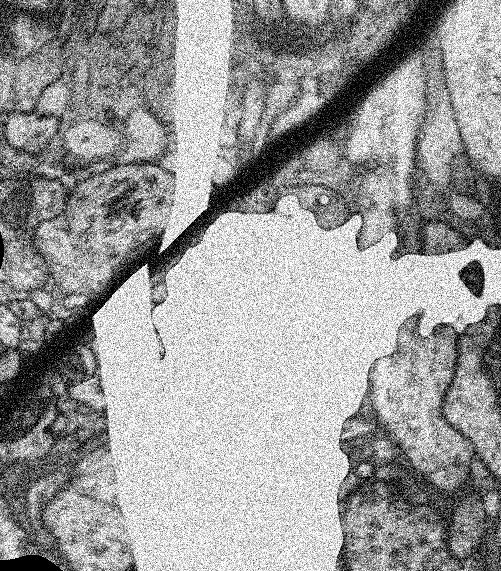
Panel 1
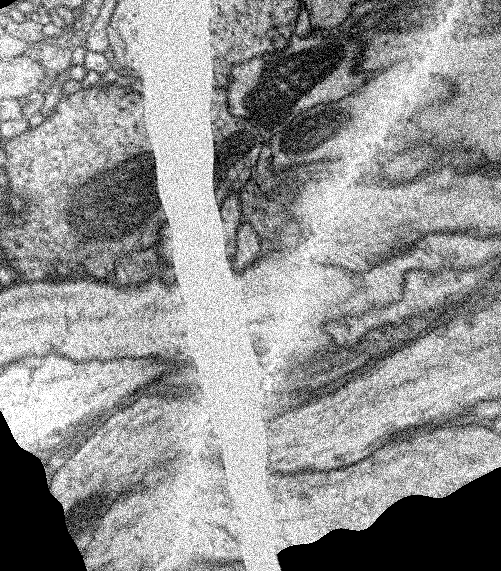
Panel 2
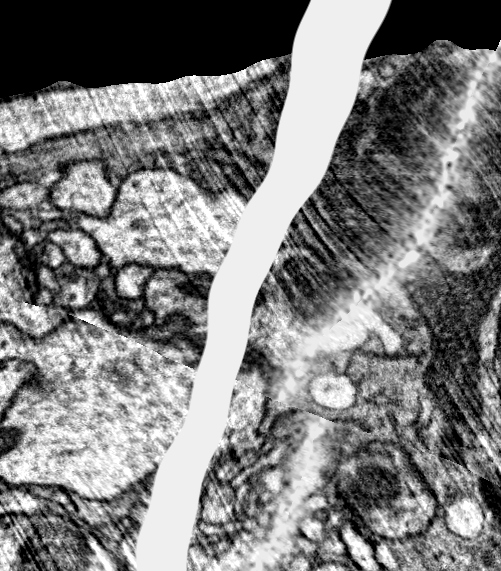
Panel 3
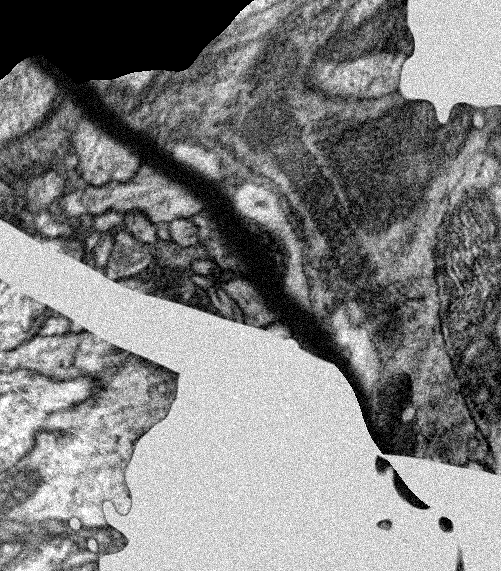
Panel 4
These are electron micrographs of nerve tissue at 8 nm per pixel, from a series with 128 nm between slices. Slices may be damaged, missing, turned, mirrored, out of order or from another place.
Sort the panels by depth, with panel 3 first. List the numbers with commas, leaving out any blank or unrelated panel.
3, 4, 1, 2

